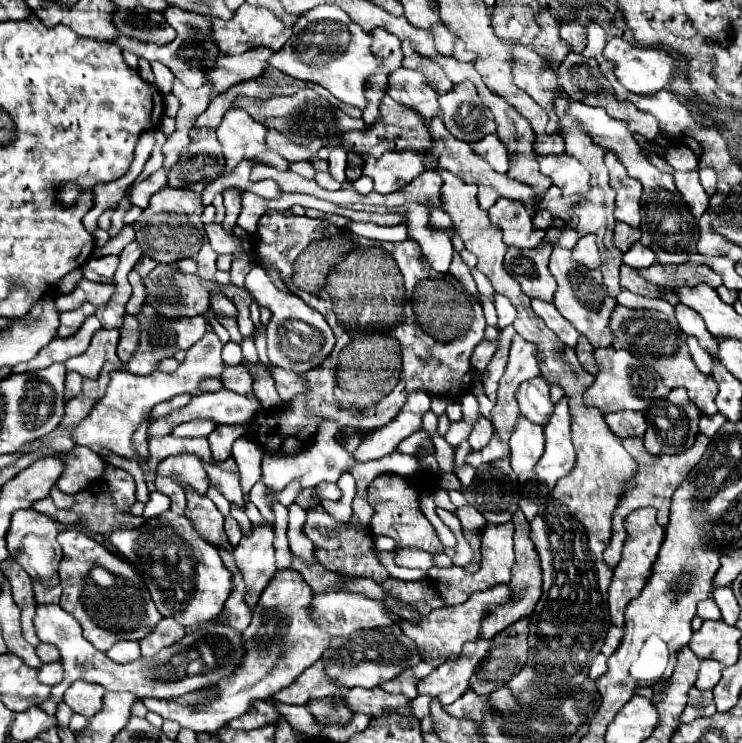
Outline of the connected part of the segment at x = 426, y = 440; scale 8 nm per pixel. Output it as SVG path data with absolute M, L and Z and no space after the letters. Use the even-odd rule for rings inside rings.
M421 429L399 443L395 452L415 455L418 450L423 448L434 452L432 439Z

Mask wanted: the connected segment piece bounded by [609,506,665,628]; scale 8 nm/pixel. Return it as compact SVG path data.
M647 506L647 508L639 508L635 512L631 512L625 518L625 532L627 532L627 540L623 544L623 552L621 552L621 562L617 564L615 572L613 572L613 580L609 586L609 610L611 610L611 624L623 628L623 612L629 600L637 598L643 590L643 586L647 584L653 564L657 560L661 542L665 538L665 530L657 524L655 518L655 508Z

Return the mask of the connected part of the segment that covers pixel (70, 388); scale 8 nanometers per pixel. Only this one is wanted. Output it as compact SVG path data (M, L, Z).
M67 372L67 378L65 378L65 398L75 398L77 394L81 394L81 382L83 378L75 372Z

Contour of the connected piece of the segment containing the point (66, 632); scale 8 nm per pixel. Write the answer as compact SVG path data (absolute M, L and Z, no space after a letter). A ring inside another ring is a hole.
M37 604L37 616L35 616L35 628L41 642L55 644L61 654L63 662L63 680L51 690L51 696L39 707L49 715L55 715L57 702L63 700L65 690L75 680L87 680L101 684L105 690L115 692L131 692L137 698L177 698L187 692L217 684L221 678L231 676L231 672L241 664L243 658L243 646L241 636L233 632L225 624L207 624L197 632L185 634L175 646L169 646L167 650L161 650L155 654L155 658L137 658L127 664L117 664L109 660L103 652L99 652L91 642L87 642L81 634L81 626L71 614L63 612L57 604Z

